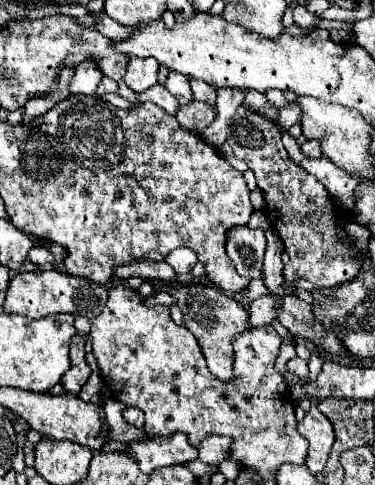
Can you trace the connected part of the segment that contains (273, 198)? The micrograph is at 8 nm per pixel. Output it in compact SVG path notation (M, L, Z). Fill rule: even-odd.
M239 107L231 119L227 143L233 147L233 153L237 155L237 159L241 159L249 165L249 169L257 177L257 187L263 191L265 213L269 217L269 223L273 223L273 227L277 229L279 237L285 243L285 253L289 255L289 263L283 269L285 279L289 283L295 283L297 277L303 277L317 287L333 287L333 285L341 285L341 283L353 279L359 273L359 263L353 263L349 259L347 243L341 243L335 237L335 205L329 199L329 193L321 185L321 181L317 177L311 177L311 173L307 173L305 169L301 169L299 165L295 165L291 161L291 157L287 155L287 151L281 143L279 127L271 119L267 119L259 113L253 113L247 107Z

